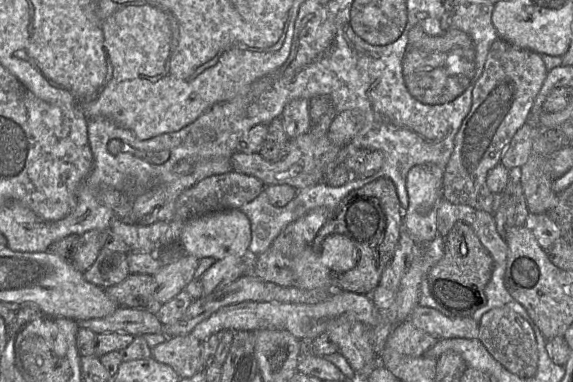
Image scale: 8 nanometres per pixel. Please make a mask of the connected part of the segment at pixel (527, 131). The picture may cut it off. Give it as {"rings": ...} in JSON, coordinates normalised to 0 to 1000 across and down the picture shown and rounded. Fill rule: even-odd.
{"rings":[[[869,97],[857,118],[845,181],[824,238],[824,275],[794,356],[792,390],[775,442],[771,516],[791,534],[817,537],[860,560],[860,508],[848,479],[852,450],[874,427],[892,448],[904,448],[920,421],[937,317],[925,312],[925,288],[953,204],[953,173],[942,141],[895,118]]]}

